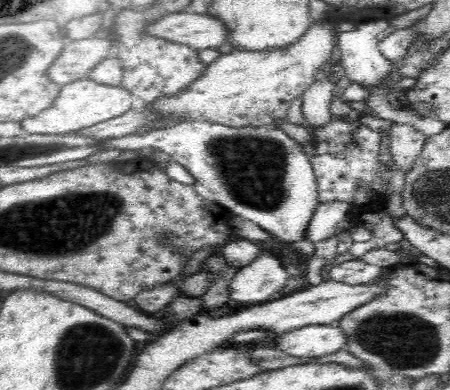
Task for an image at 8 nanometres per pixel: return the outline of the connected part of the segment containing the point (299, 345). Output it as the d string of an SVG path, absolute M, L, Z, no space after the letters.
M338 321L330 324L311 324L296 330L275 335L275 347L290 356L314 360L331 352L344 349L347 343L345 332Z

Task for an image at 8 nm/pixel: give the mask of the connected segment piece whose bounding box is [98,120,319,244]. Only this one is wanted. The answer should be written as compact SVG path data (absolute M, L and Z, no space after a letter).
M186 120L142 134L129 134L124 138L103 139L98 142L98 148L106 150L138 151L148 147L168 154L172 161L188 170L193 176L192 185L195 191L203 199L233 212L234 215L252 220L273 236L272 240L290 244L305 239L303 234L319 204L316 177L304 146L290 138L282 128L274 124L234 128L217 122Z

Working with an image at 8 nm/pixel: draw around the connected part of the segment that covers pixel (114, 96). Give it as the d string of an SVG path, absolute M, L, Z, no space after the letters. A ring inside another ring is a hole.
M90 78L74 81L61 87L56 100L46 110L36 116L20 121L24 134L64 134L104 122L109 118L124 114L137 107L138 101L130 91L122 86L110 86L94 82Z

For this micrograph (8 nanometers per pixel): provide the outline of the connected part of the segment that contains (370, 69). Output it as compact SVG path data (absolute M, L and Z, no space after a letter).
M368 20L356 24L356 30L340 32L338 34L338 48L341 50L341 73L345 74L347 80L368 87L370 91L380 84L380 80L388 78L392 72L392 60L388 60L382 53L378 42L378 35L384 32L389 26L384 20Z

